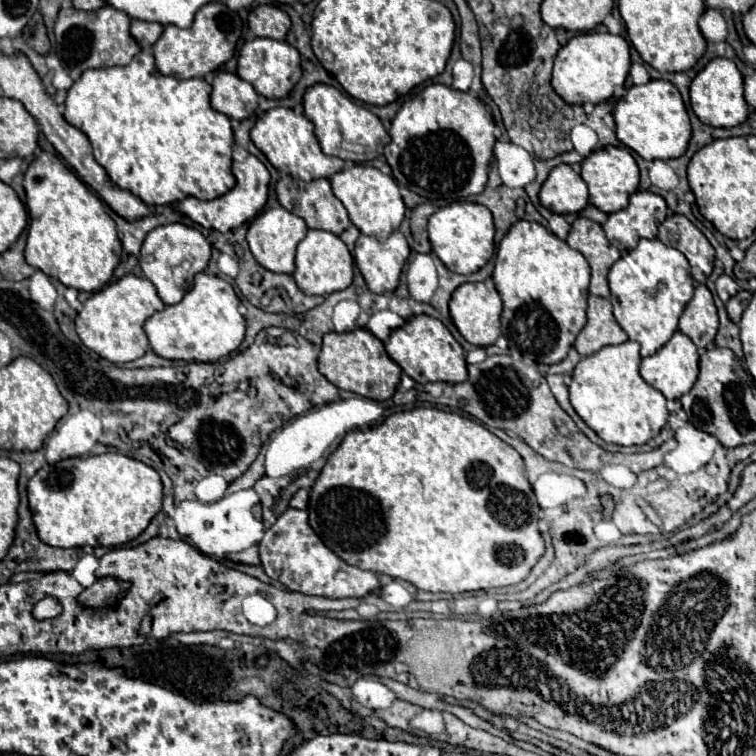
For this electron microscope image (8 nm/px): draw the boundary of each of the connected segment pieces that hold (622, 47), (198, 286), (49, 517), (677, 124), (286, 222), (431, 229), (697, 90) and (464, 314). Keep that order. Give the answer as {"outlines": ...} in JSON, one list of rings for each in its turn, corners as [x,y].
{"outlines":[[[[582,33],[572,37],[556,55],[554,73],[552,73],[552,87],[554,91],[568,103],[568,105],[582,105],[582,103],[604,103],[614,95],[616,87],[622,87],[630,69],[630,47],[624,37],[612,33]]],[[[198,273],[194,277],[194,285],[186,291],[180,303],[168,305],[146,319],[144,331],[148,335],[152,351],[164,359],[210,363],[230,355],[238,349],[246,333],[246,323],[238,313],[238,303],[240,301],[230,283],[216,275]]],[[[120,453],[82,455],[44,465],[28,481],[28,501],[38,537],[52,547],[112,547],[140,535],[162,507],[160,475]]],[[[648,81],[644,85],[632,85],[624,97],[620,97],[614,105],[614,121],[616,121],[616,137],[632,151],[636,151],[642,159],[672,159],[682,157],[688,141],[690,141],[690,119],[678,89],[670,81]]],[[[276,207],[276,209],[268,209],[268,211],[260,213],[248,225],[246,241],[250,245],[250,251],[252,251],[254,259],[264,269],[268,269],[272,273],[292,273],[294,271],[296,245],[306,237],[306,233],[308,233],[308,225],[304,223],[304,219],[300,219],[298,215],[286,211],[284,207]]],[[[456,201],[446,207],[440,207],[428,219],[428,237],[432,251],[438,259],[454,273],[474,273],[486,265],[494,253],[494,223],[492,213],[478,203]]],[[[716,57],[706,63],[706,67],[692,79],[690,85],[690,105],[696,117],[712,127],[734,127],[746,121],[748,105],[742,95],[742,73],[730,59]]],[[[492,278],[484,282],[467,282],[458,287],[449,301],[449,312],[460,335],[472,345],[488,347],[498,339],[498,335],[502,334],[500,322],[502,299],[494,287]]]]}

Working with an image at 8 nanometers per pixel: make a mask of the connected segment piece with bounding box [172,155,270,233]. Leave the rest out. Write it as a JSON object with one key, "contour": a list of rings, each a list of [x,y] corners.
{"contour":[[[248,155],[248,159],[242,161],[242,163],[234,163],[232,173],[236,177],[236,185],[228,193],[224,193],[222,197],[212,199],[212,201],[200,201],[196,197],[186,197],[172,207],[176,211],[180,211],[182,215],[190,217],[194,223],[202,225],[204,229],[214,229],[214,231],[220,231],[220,233],[226,233],[226,231],[232,231],[232,229],[244,225],[264,207],[264,203],[268,199],[270,173],[254,155]]]}

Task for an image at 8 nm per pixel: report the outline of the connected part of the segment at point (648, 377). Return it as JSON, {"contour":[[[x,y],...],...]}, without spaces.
{"contour":[[[676,331],[664,347],[660,347],[654,355],[642,359],[640,375],[648,385],[658,389],[666,399],[680,399],[694,385],[698,377],[698,349],[684,333]]]}

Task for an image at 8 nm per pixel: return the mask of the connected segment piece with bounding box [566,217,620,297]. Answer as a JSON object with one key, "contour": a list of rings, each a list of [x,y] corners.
{"contour":[[[578,217],[572,223],[572,229],[570,229],[566,243],[572,249],[580,251],[592,269],[590,293],[600,295],[600,297],[610,297],[606,277],[608,277],[610,267],[620,259],[620,251],[608,243],[602,227],[596,221],[590,221],[586,217]]]}

